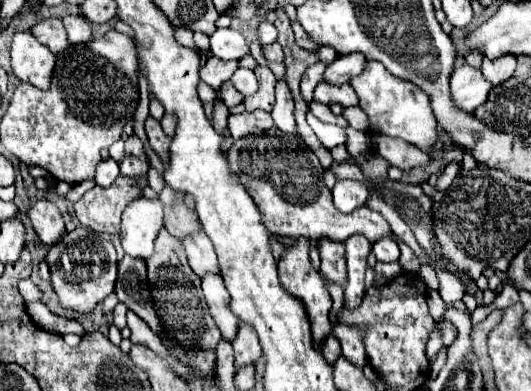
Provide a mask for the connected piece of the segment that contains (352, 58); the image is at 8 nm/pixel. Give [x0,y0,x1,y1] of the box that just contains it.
[323,53,365,85]

